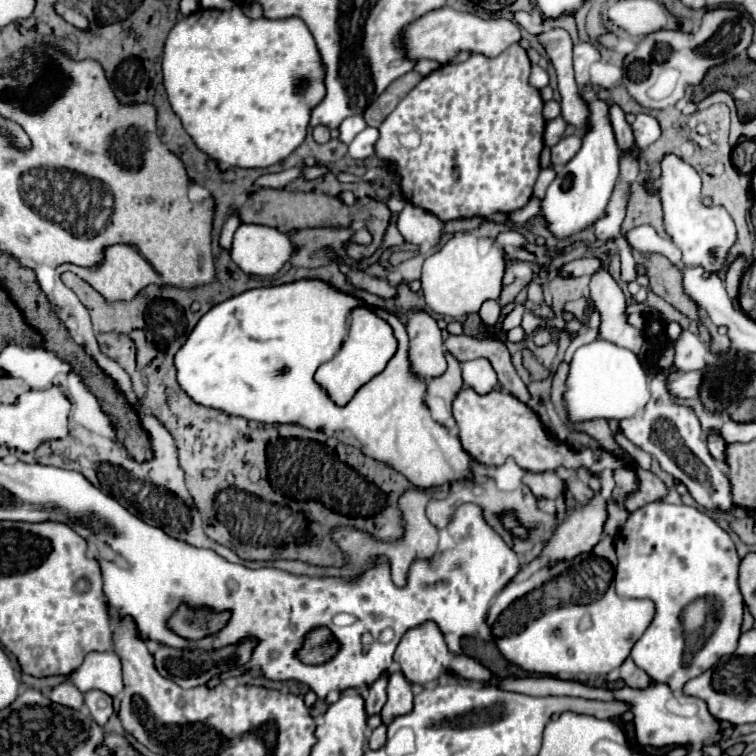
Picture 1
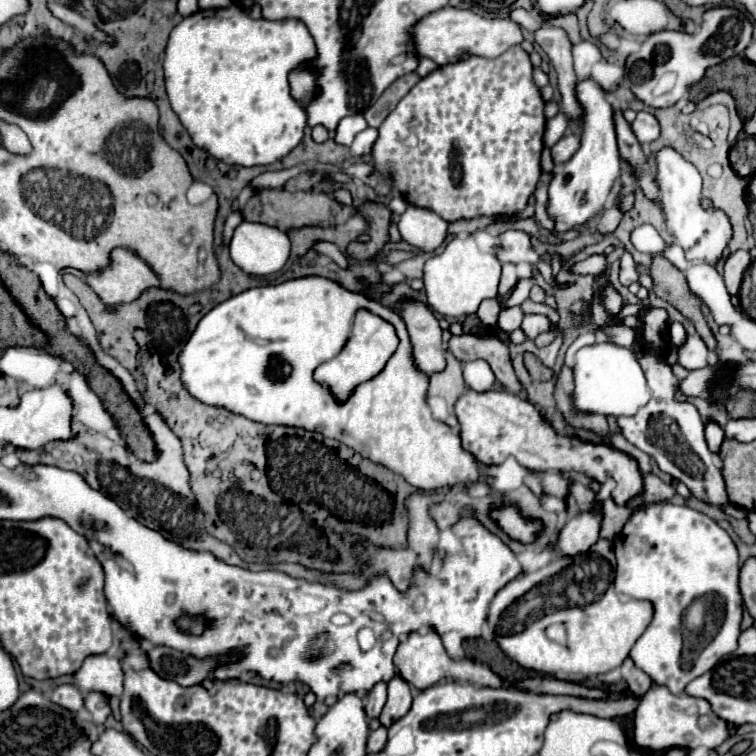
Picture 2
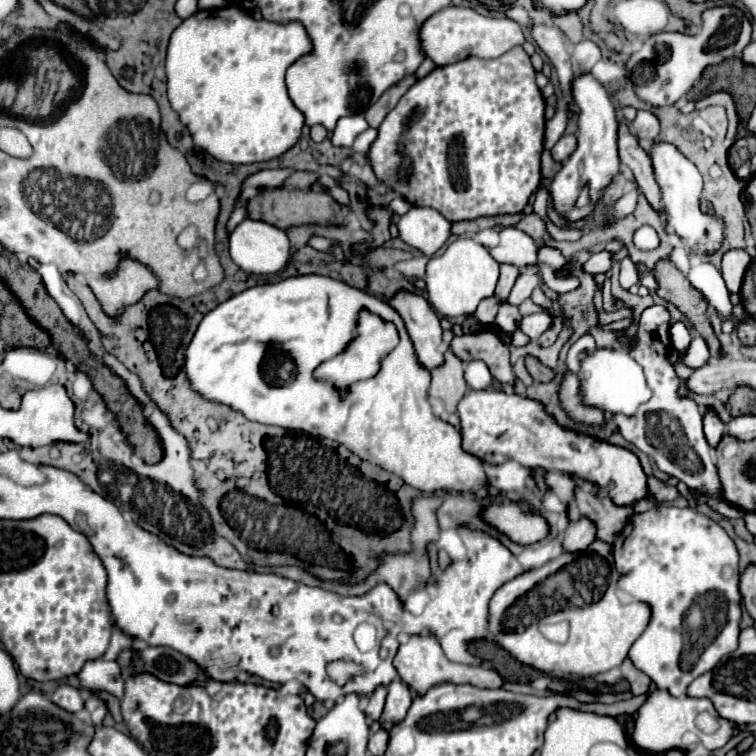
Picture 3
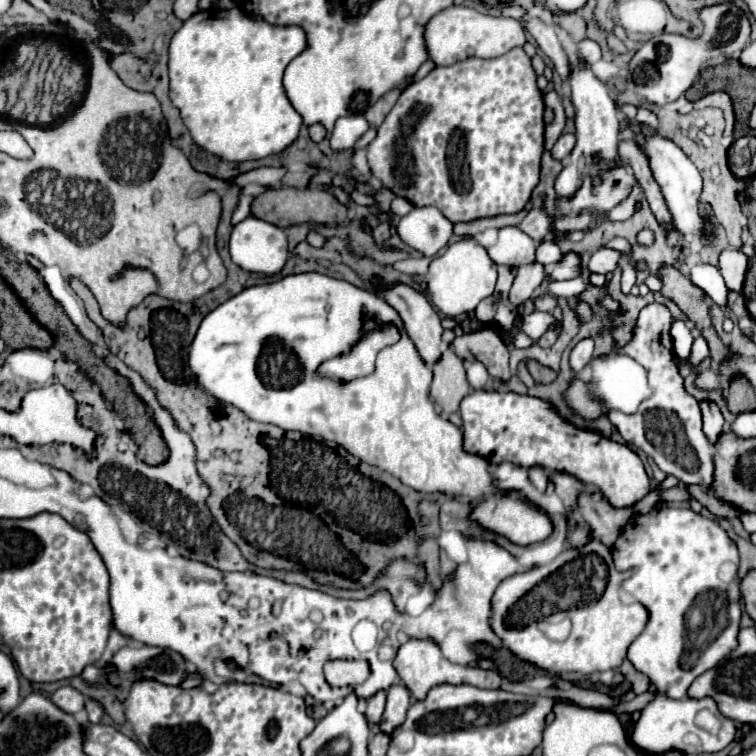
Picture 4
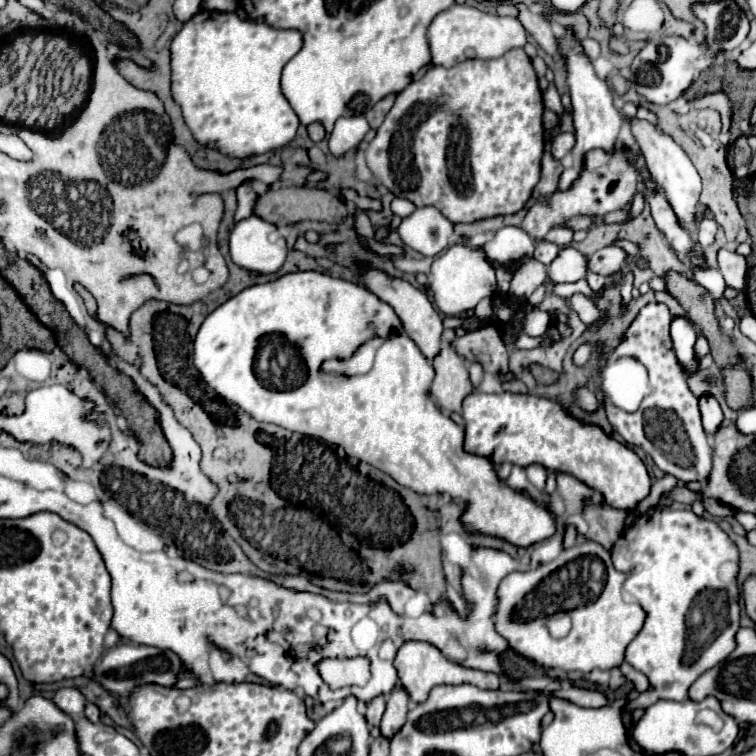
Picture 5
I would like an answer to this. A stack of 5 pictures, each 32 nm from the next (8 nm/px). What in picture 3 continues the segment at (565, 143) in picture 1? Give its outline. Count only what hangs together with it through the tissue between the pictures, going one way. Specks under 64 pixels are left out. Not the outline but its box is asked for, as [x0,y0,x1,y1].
[552,134,578,162]

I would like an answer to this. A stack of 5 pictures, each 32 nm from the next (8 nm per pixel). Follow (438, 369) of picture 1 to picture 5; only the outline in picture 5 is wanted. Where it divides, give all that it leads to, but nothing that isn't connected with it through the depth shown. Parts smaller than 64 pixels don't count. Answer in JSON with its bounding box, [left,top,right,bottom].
[362,270,444,362]

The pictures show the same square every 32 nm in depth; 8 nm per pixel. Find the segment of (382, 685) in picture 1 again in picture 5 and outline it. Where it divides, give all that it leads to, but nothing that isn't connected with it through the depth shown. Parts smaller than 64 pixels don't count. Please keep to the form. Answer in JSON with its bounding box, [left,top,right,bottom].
[364,696,386,726]

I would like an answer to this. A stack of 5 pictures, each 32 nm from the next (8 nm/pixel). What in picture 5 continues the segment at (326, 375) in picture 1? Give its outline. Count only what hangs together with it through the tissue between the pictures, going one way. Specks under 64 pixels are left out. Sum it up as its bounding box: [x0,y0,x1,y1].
[322,336,386,376]

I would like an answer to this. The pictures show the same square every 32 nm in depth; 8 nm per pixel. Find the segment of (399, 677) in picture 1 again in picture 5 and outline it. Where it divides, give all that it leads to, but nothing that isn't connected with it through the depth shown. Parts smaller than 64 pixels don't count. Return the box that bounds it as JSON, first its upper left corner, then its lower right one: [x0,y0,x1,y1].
[380,686,410,738]

